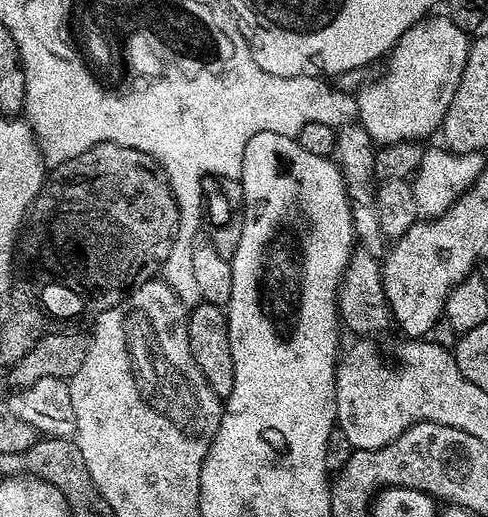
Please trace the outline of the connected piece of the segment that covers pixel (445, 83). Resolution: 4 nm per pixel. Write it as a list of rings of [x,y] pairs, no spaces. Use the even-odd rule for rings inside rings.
[[[427,16],[421,18],[412,28],[404,32],[402,39],[396,43],[385,59],[386,71],[378,79],[367,81],[357,91],[357,121],[367,130],[374,144],[390,146],[394,142],[422,142],[429,134],[439,133],[448,104],[456,96],[456,88],[462,79],[464,64],[470,55],[471,39],[467,31],[462,30],[451,18],[445,16]]]

